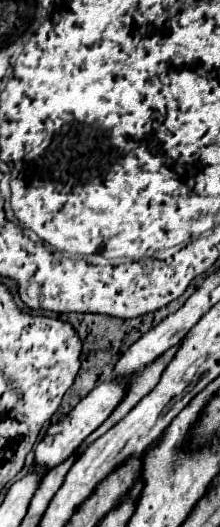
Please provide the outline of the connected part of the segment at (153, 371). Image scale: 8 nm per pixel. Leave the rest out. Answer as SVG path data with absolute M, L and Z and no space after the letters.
M176 347L168 349L160 359L156 359L156 363L148 365L144 371L140 371L140 379L136 379L136 383L132 383L132 391L128 391L128 399L124 399L124 403L120 403L120 407L116 407L116 411L112 413L112 419L108 419L108 423L102 423L92 435L88 435L88 439L84 439L84 443L78 447L78 453L84 453L84 449L96 441L100 435L104 435L112 425L116 425L122 417L126 417L126 413L144 397L148 395L148 391L152 391L152 387L156 385L156 379L160 379L160 371L164 371L168 359L176 355Z

